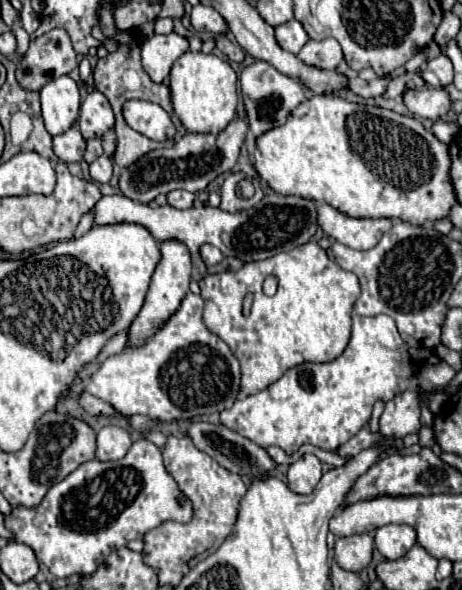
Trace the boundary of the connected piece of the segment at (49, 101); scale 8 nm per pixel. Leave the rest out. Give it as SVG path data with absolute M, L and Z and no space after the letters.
M62 75L40 89L42 117L50 135L64 133L72 127L80 109L80 93L74 79Z

